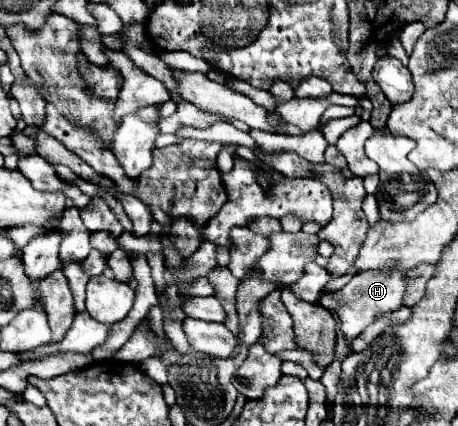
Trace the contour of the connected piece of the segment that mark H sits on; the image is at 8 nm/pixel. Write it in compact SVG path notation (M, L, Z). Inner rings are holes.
M398 269L396 271L364 271L364 275L354 275L350 283L344 285L342 289L322 295L318 299L318 305L322 305L328 311L334 309L338 313L338 319L342 323L340 331L344 333L346 341L352 341L376 319L376 315L400 309L404 291L406 291L404 271L398 271Z

